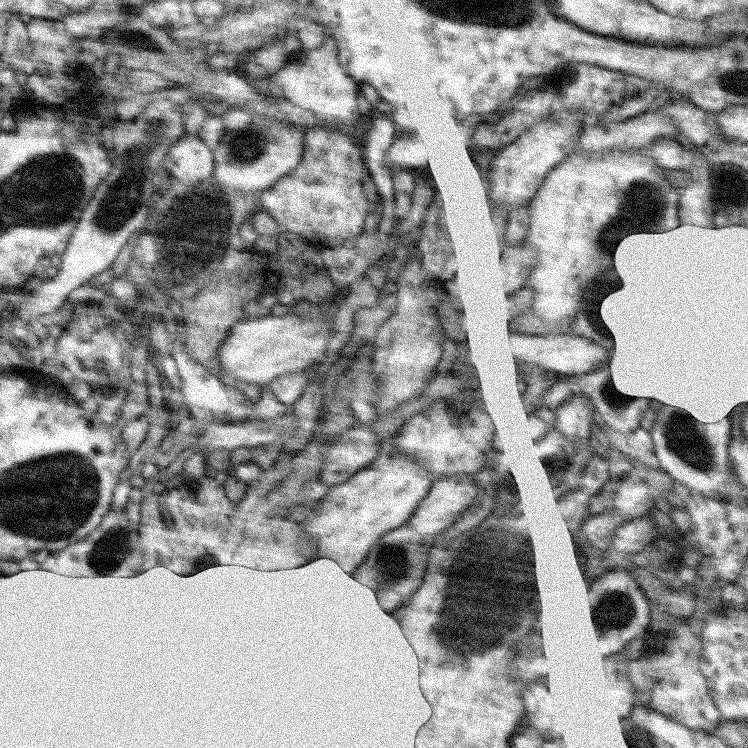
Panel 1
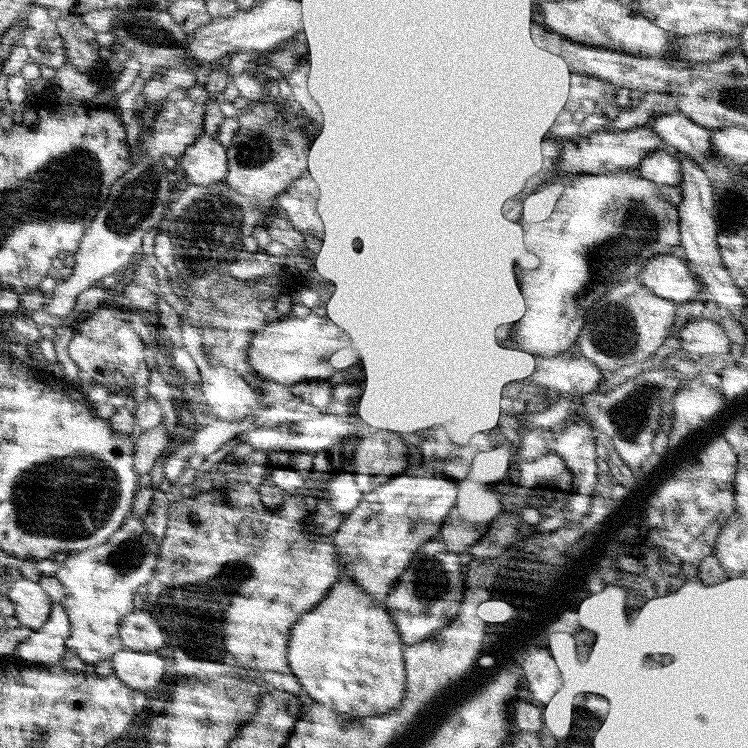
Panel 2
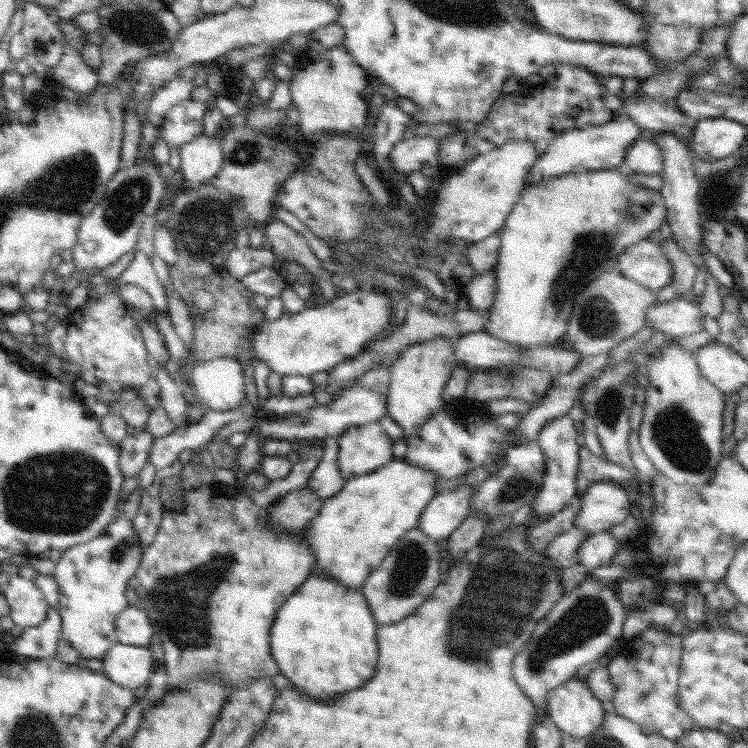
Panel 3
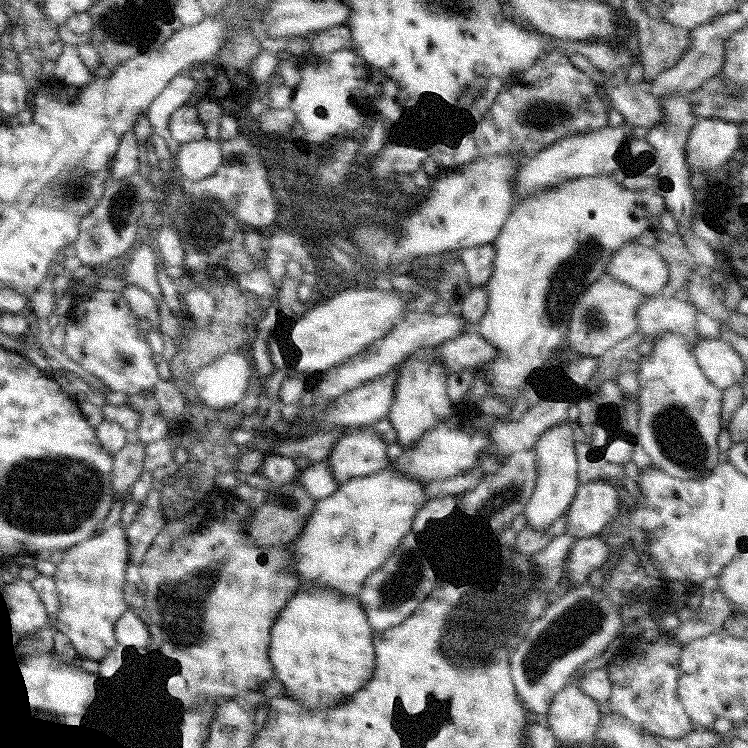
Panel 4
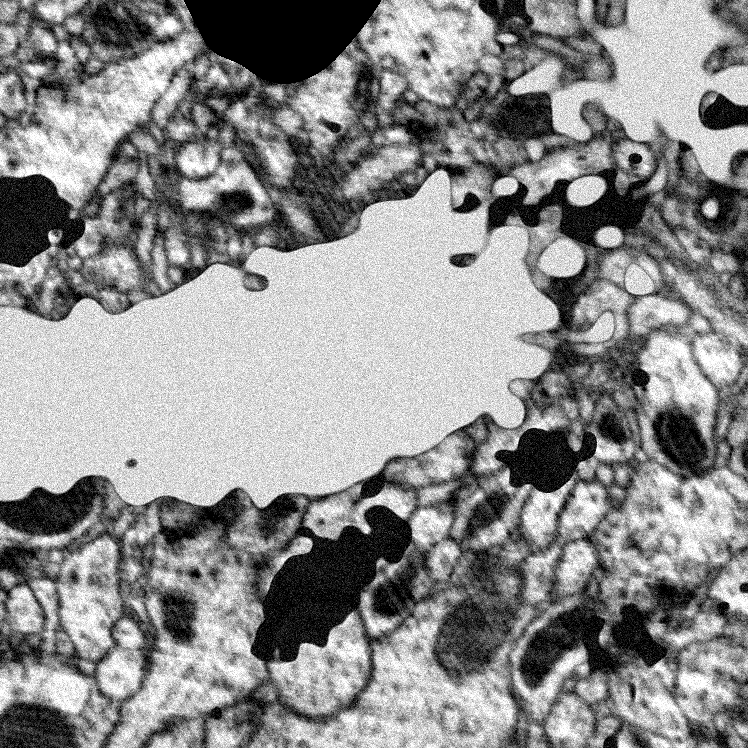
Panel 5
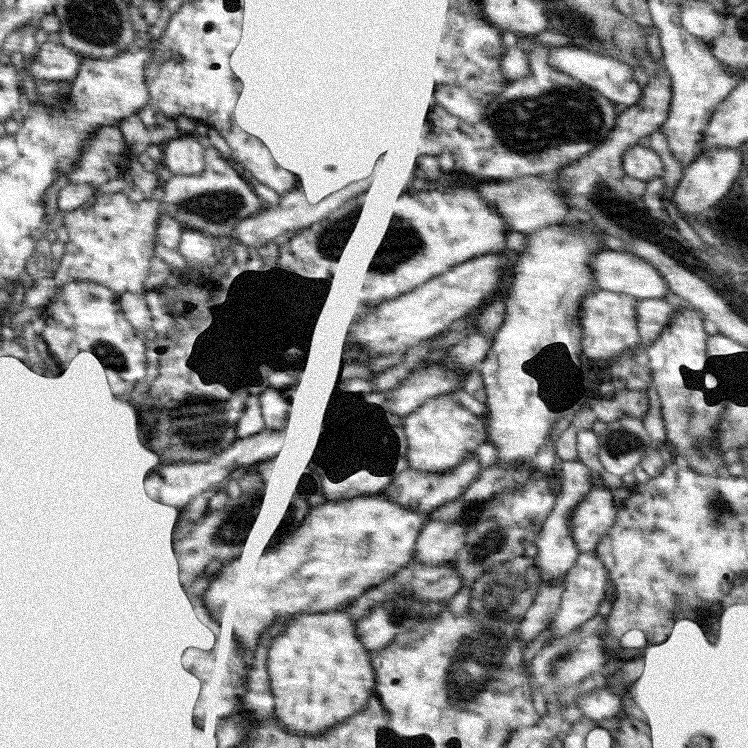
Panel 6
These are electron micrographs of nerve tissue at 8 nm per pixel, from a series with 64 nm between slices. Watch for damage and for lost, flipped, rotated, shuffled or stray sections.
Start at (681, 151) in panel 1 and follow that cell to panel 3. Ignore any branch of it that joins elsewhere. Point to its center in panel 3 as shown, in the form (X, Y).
(644, 157)

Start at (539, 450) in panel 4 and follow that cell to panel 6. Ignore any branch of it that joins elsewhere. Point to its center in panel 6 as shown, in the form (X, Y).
(557, 555)

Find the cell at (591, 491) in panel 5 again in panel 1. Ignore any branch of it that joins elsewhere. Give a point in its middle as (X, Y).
(634, 498)

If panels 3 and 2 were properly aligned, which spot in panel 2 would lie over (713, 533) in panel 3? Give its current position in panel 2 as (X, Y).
(693, 512)

